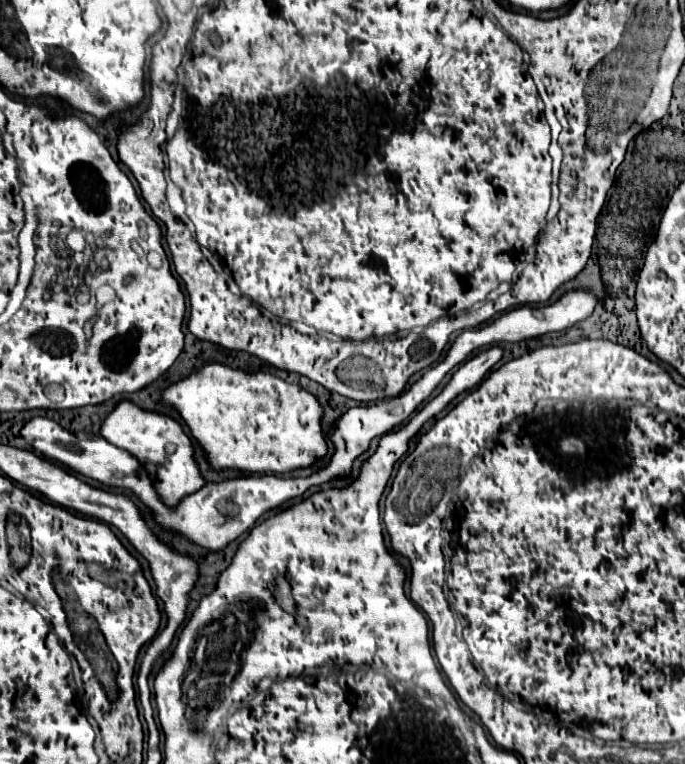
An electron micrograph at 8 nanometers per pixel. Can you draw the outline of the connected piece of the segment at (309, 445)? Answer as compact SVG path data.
M205 365L181 383L165 389L163 401L181 413L193 437L207 451L207 457L215 469L233 467L243 473L287 473L293 469L309 467L315 463L315 459L327 453L327 441L321 427L323 409L319 401L309 391L297 385L289 385L269 373L249 375L223 365Z

